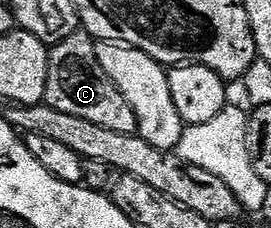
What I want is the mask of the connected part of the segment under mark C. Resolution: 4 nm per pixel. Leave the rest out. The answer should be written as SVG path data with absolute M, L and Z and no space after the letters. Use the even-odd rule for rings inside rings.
M80 29L65 37L65 41L50 48L47 56L49 73L45 101L53 109L61 109L61 113L70 113L73 117L81 117L84 121L93 121L93 125L113 129L113 133L134 135L138 132L139 126L133 113L133 105L125 101L121 89L117 89L109 73L101 69L101 61L97 61L96 42L88 31Z

